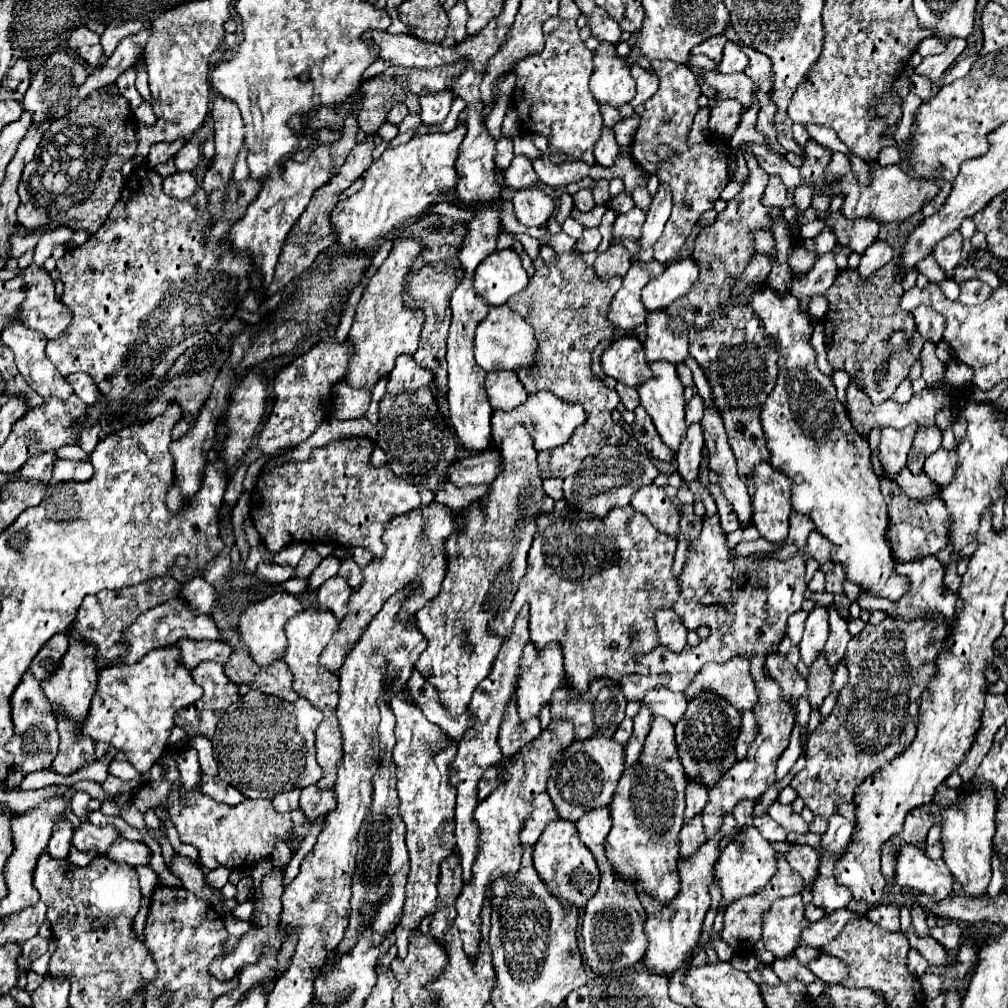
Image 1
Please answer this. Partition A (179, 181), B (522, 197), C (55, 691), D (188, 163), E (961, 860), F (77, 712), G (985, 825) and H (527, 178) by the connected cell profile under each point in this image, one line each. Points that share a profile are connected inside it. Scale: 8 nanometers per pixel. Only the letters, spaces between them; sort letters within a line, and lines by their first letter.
A
B
C F
D
E G
H

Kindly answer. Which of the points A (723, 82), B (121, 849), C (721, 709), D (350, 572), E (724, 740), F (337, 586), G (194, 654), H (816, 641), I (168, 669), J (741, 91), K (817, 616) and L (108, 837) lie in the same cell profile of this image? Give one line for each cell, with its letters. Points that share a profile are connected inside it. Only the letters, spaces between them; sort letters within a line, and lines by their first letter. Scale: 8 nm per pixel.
A J
B
C E
D
F
G
H K
I
L

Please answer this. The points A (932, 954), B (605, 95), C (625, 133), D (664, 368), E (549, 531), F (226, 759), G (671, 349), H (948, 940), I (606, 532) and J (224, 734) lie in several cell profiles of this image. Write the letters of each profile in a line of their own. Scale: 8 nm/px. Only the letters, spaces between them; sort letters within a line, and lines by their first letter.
A
B
C
D
E I
F J
G
H

